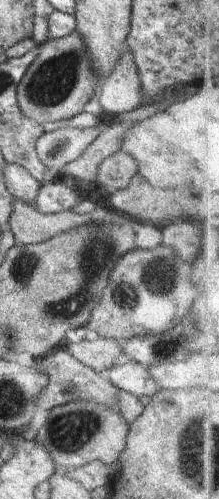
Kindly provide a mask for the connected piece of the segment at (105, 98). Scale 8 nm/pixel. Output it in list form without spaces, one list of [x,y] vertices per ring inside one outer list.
[[[126,49],[117,64],[100,87],[99,105],[112,117],[138,108],[142,103],[141,80],[136,61]]]

